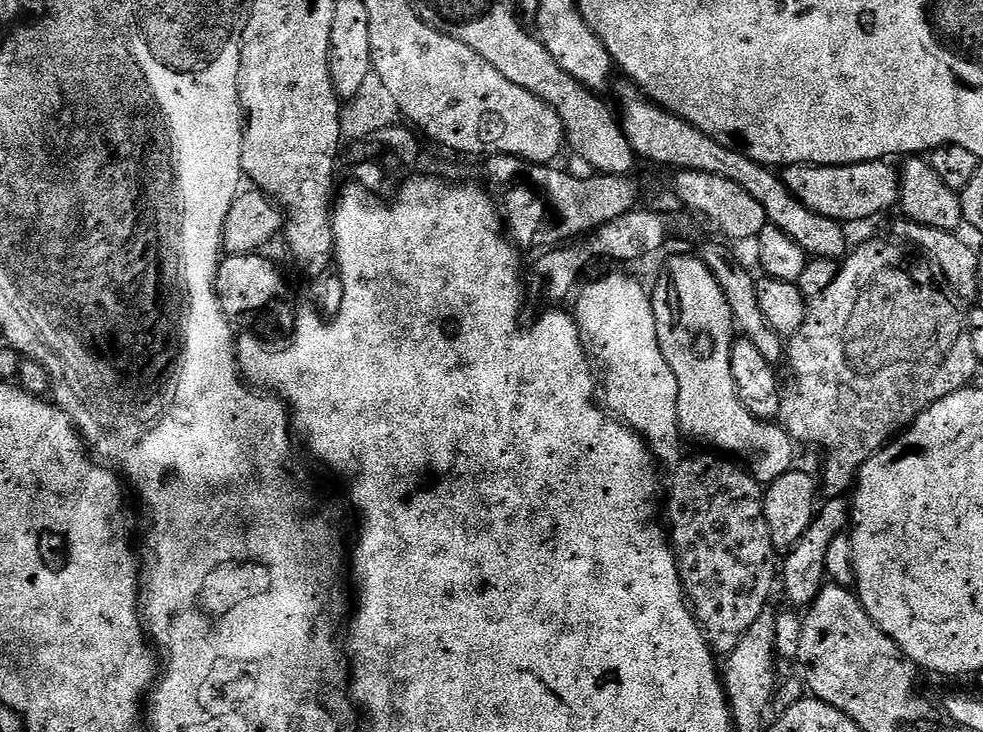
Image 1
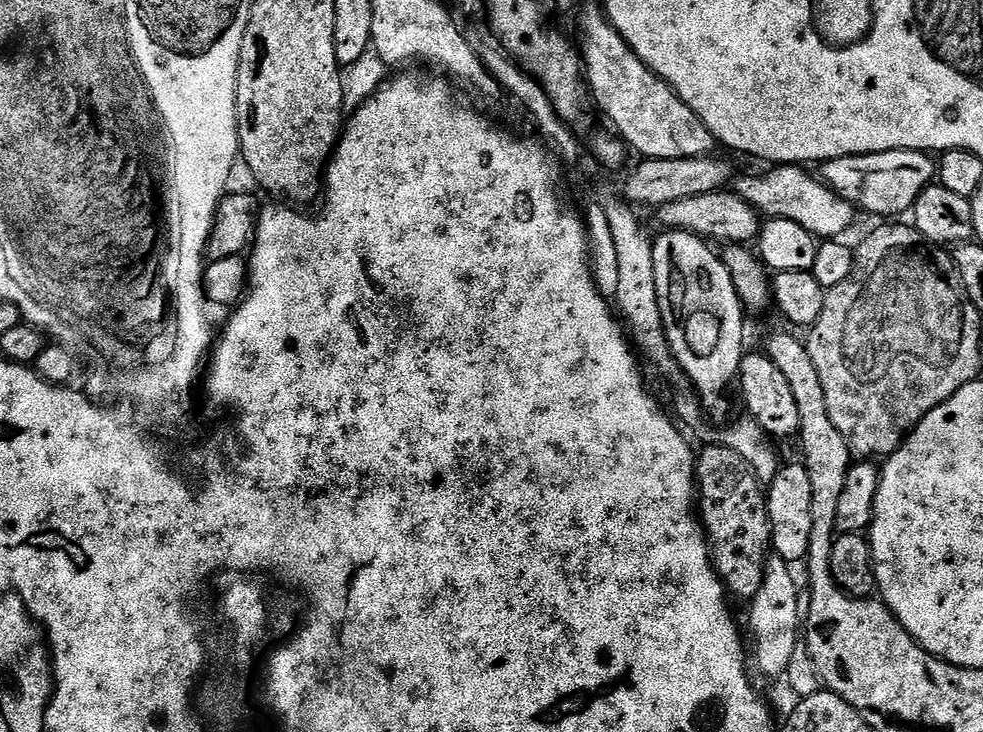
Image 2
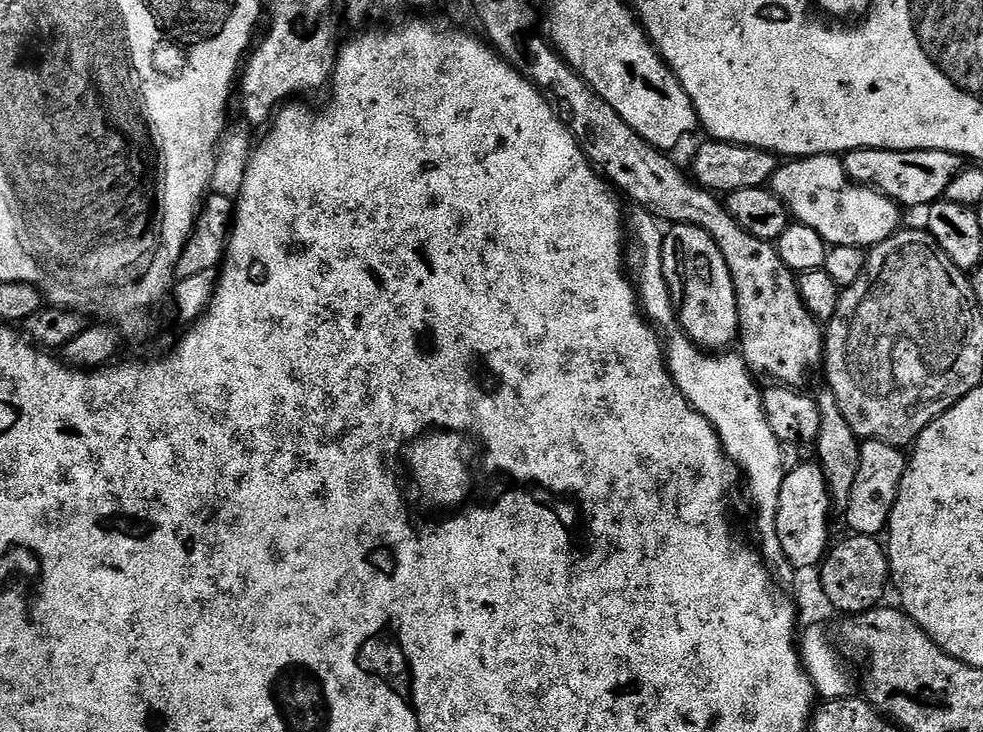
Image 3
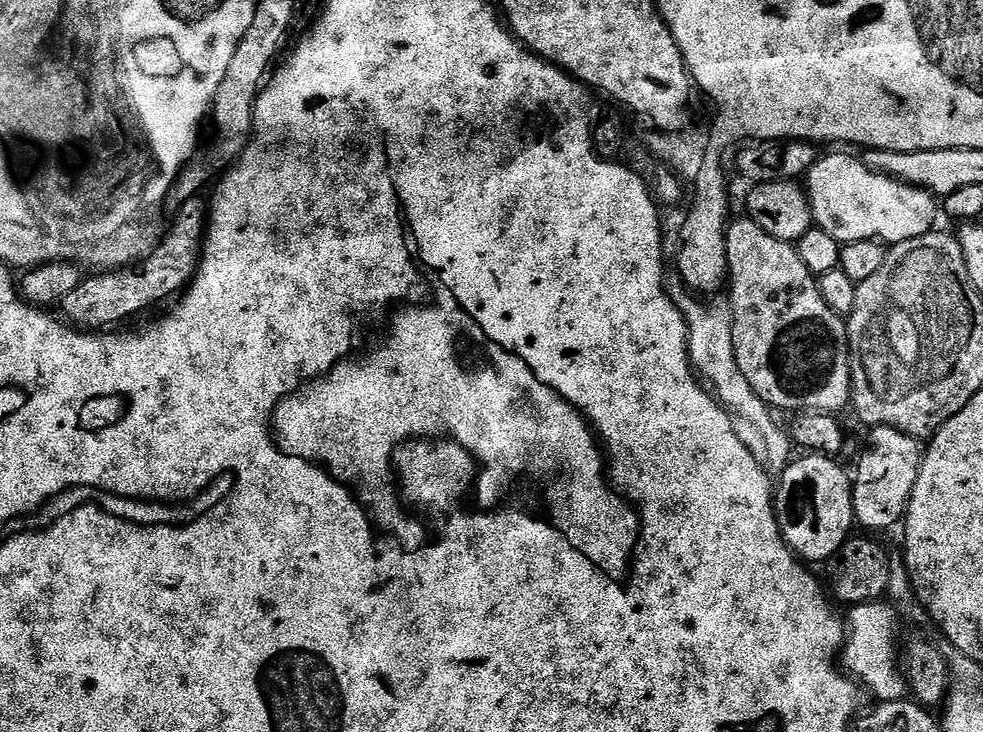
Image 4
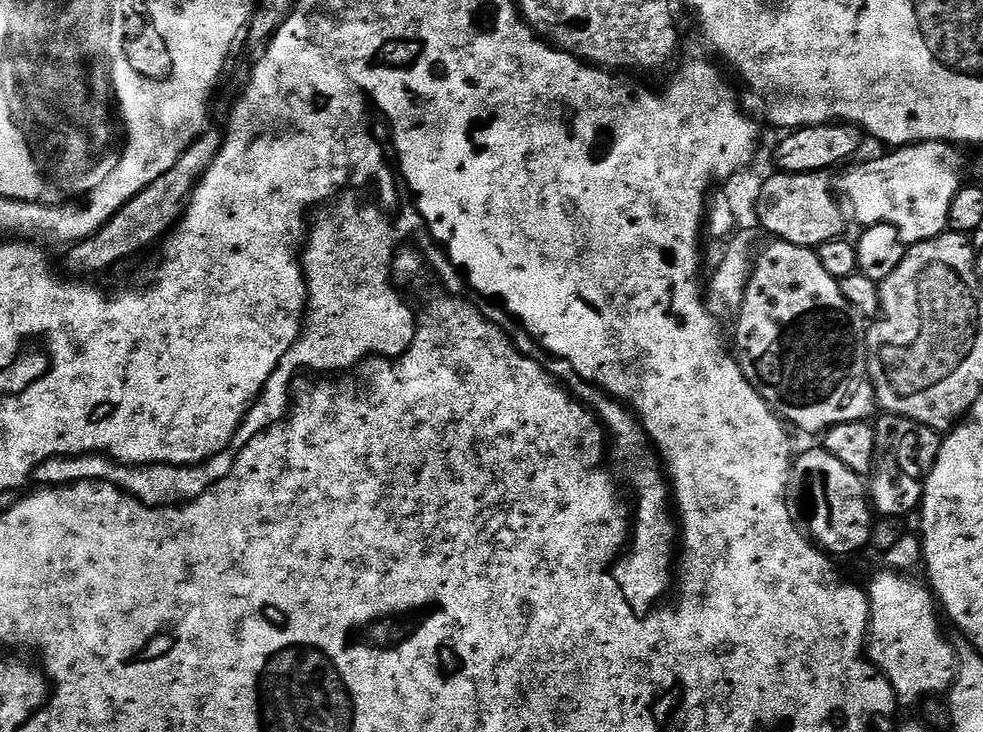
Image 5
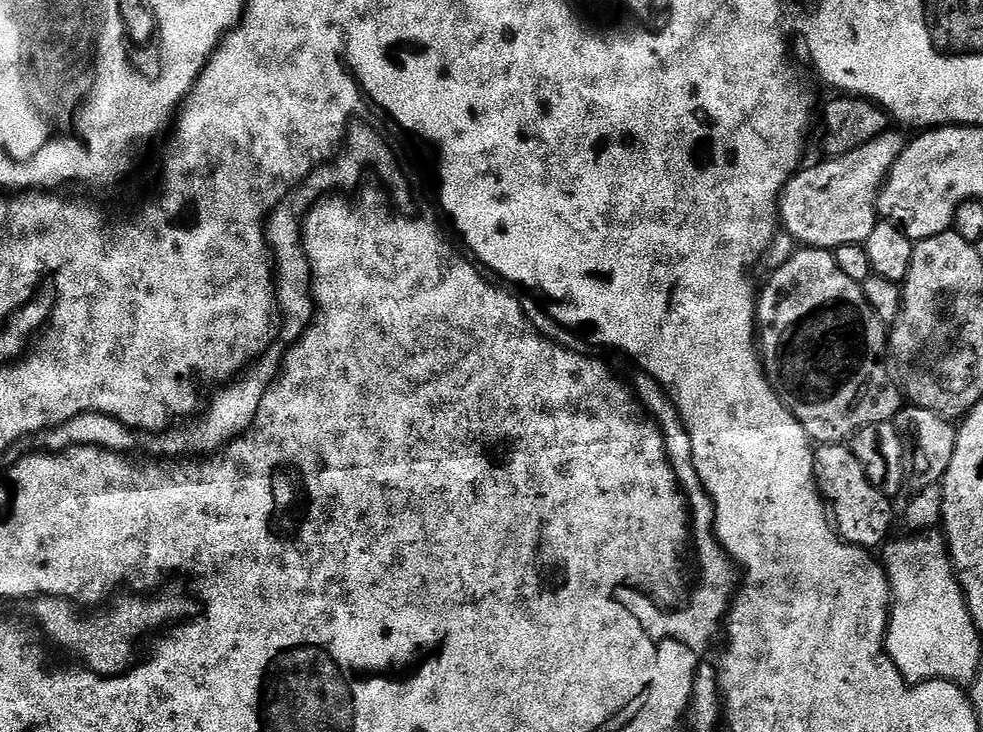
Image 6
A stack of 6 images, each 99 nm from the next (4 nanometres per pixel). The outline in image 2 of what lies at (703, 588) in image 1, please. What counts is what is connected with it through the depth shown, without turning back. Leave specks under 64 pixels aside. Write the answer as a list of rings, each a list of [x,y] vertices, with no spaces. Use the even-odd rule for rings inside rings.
[[[723,444],[699,451],[696,483],[698,512],[713,550],[713,567],[733,597],[750,600],[761,588],[765,562],[771,549],[767,495],[763,485],[749,470],[745,460]]]

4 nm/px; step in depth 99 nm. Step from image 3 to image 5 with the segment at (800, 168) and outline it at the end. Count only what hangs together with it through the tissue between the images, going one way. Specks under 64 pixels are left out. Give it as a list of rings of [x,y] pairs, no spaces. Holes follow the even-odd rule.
[[[935,140],[900,146],[889,152],[892,152],[889,156],[856,164],[849,172],[841,174],[838,192],[850,209],[851,219],[853,216],[860,226],[894,226],[894,230],[898,230],[898,238],[902,238],[906,246],[932,240],[949,231],[951,203],[962,187],[960,171],[964,168],[964,160],[960,157],[961,149]]]

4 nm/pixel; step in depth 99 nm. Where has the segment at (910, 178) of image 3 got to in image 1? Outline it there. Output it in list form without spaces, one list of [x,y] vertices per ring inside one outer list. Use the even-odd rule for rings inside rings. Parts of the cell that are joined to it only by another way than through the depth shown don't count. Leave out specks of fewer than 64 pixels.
[[[871,160],[865,164],[839,164],[838,166],[822,166],[821,164],[789,164],[783,169],[784,185],[810,210],[822,214],[831,220],[849,222],[848,220],[868,220],[879,212],[895,209],[900,203],[900,174],[891,168],[888,160]]]

